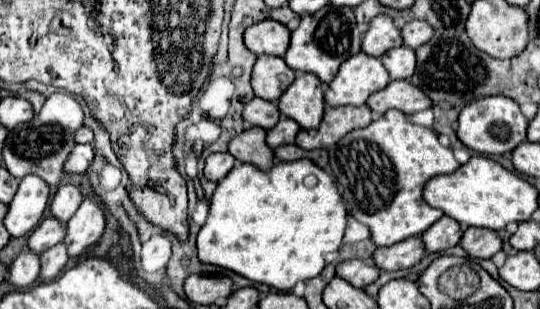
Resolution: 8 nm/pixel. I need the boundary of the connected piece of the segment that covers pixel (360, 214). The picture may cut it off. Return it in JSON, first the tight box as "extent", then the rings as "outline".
{"extent":[329,109,459,247],"outline":[[[389,109],[385,115],[375,119],[371,125],[347,133],[339,143],[335,143],[329,149],[329,163],[337,179],[339,191],[347,203],[349,213],[371,229],[371,239],[379,247],[385,247],[385,245],[389,247],[407,237],[425,233],[443,215],[439,209],[433,209],[431,205],[425,203],[423,199],[425,183],[435,175],[453,173],[459,167],[457,159],[453,157],[453,149],[441,145],[437,133],[433,133],[431,127],[415,125],[407,121],[407,115],[401,113],[399,109]]]}

